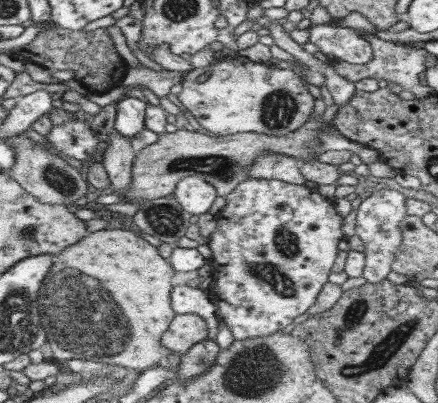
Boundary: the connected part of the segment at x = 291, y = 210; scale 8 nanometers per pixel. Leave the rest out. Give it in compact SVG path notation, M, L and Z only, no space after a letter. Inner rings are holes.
M249 178L243 180L241 184L233 189L231 194L226 197L226 205L215 217L217 224L217 233L210 235L205 241L212 250L212 256L209 263L213 266L213 278L215 289L208 294L211 302L217 306L218 317L229 327L235 340L247 340L258 338L259 336L272 335L277 331L283 331L288 325L293 323L294 319L304 313L308 313L309 308L316 302L317 296L321 293L323 286L328 283L329 274L332 271L338 252L337 246L341 240L346 239L341 231L343 226L343 217L335 211L333 199L324 197L317 190L306 187L305 185L295 185L288 182Z

